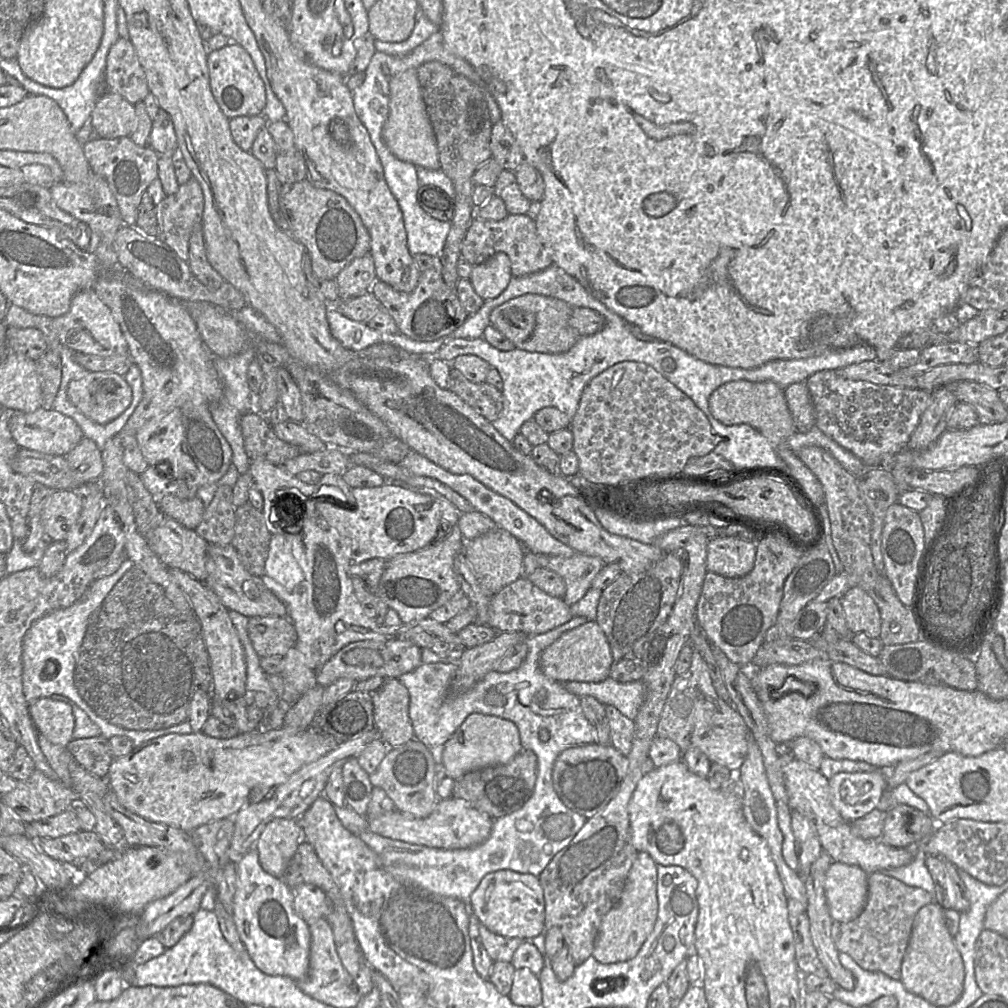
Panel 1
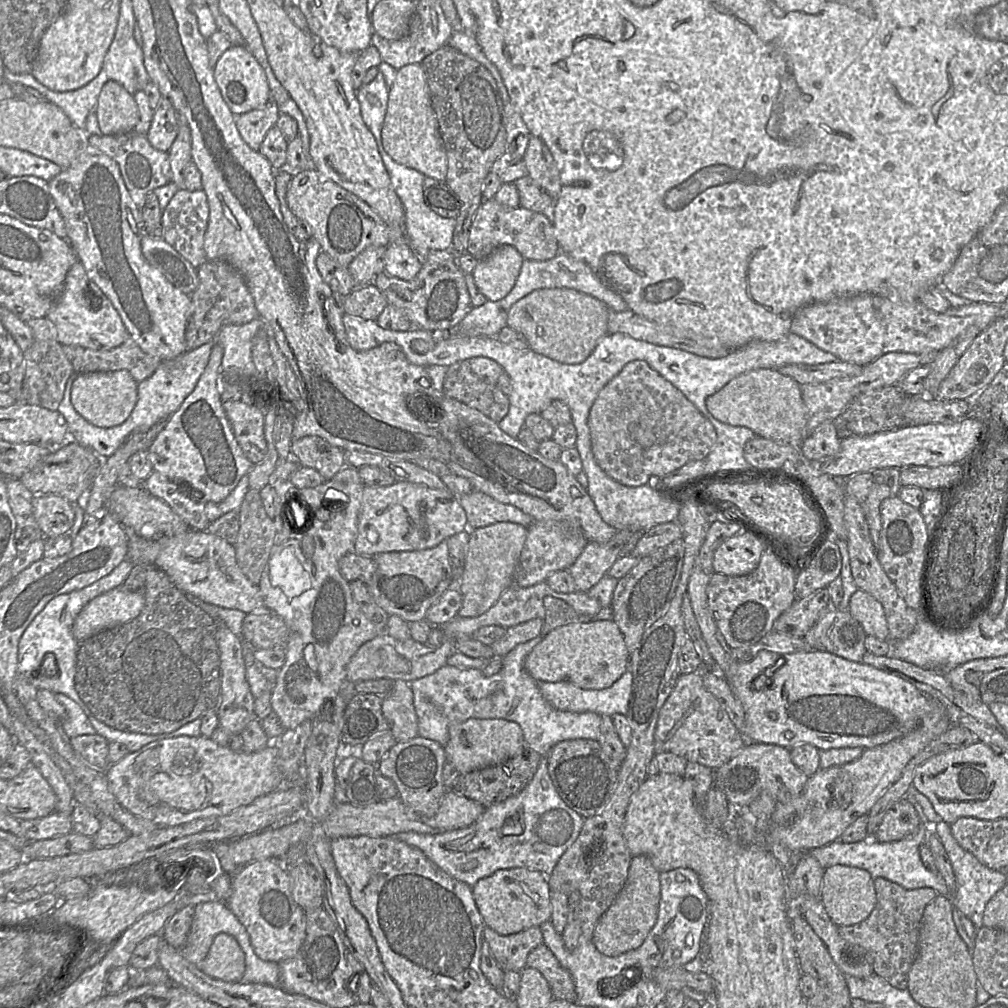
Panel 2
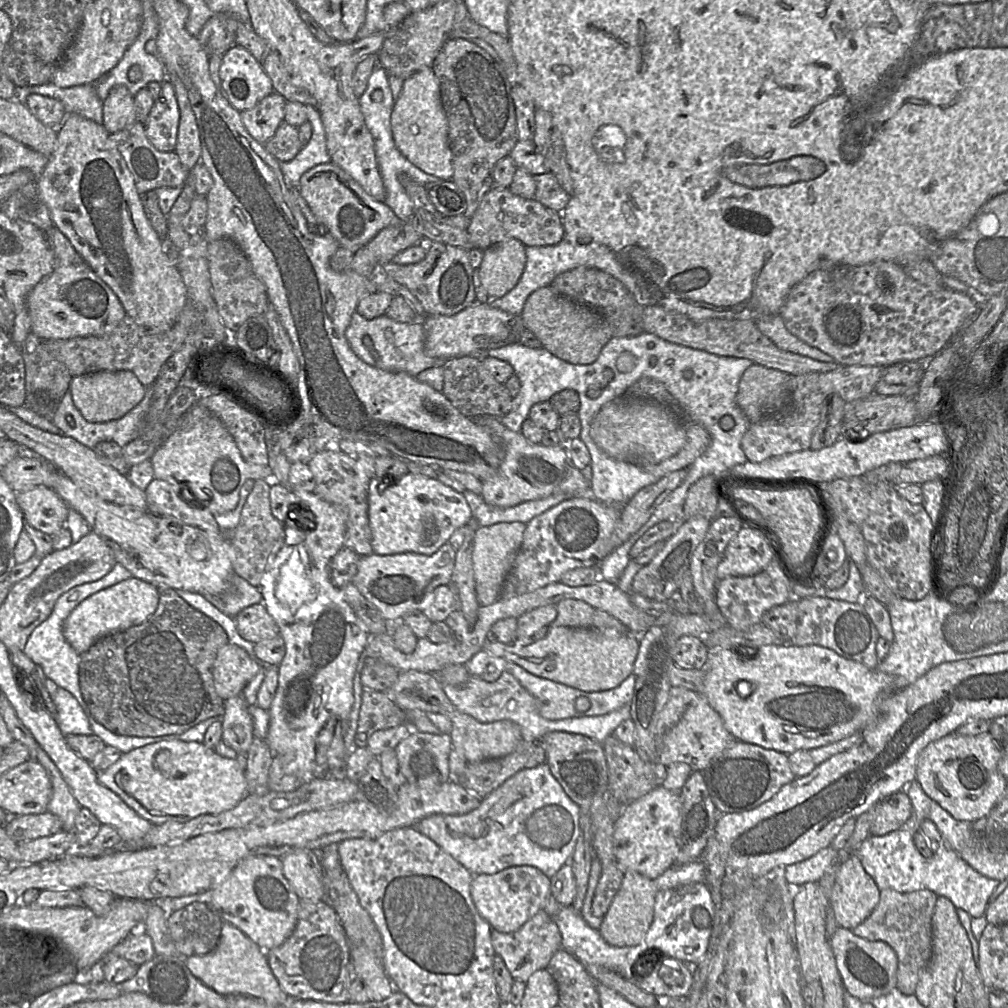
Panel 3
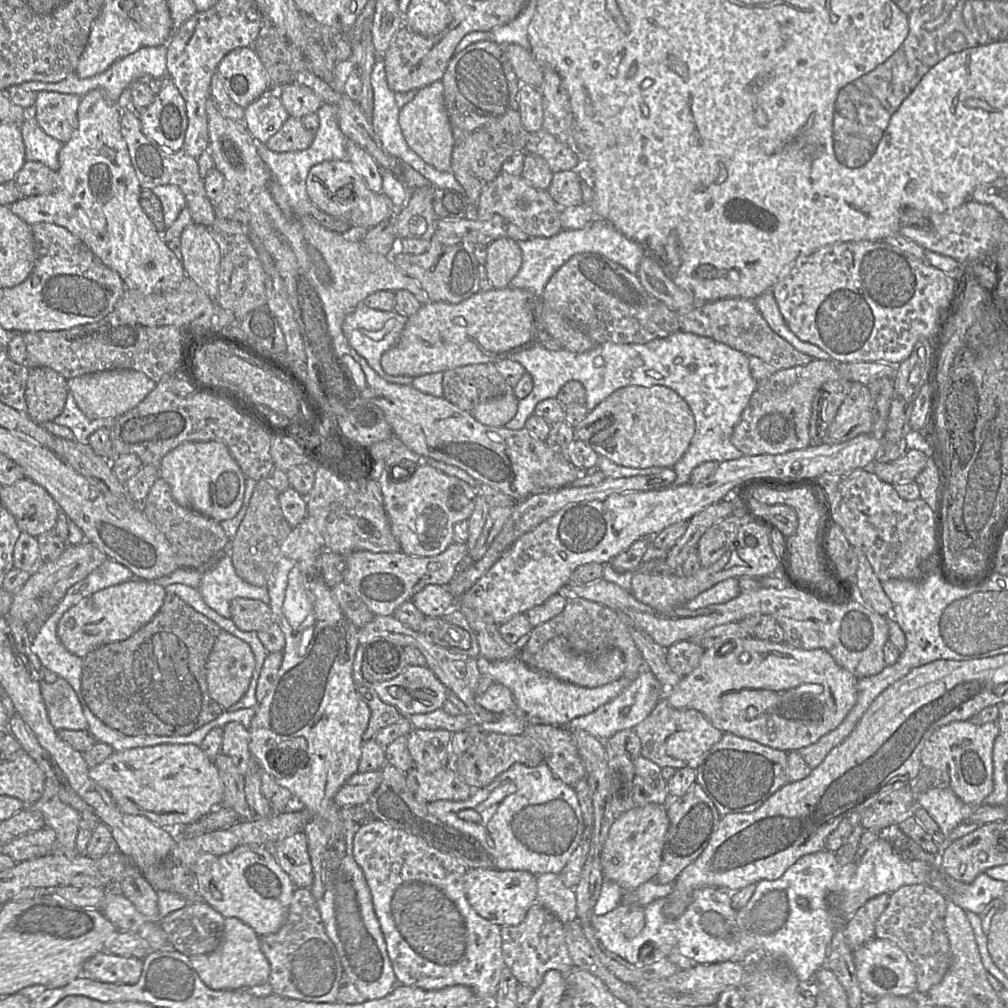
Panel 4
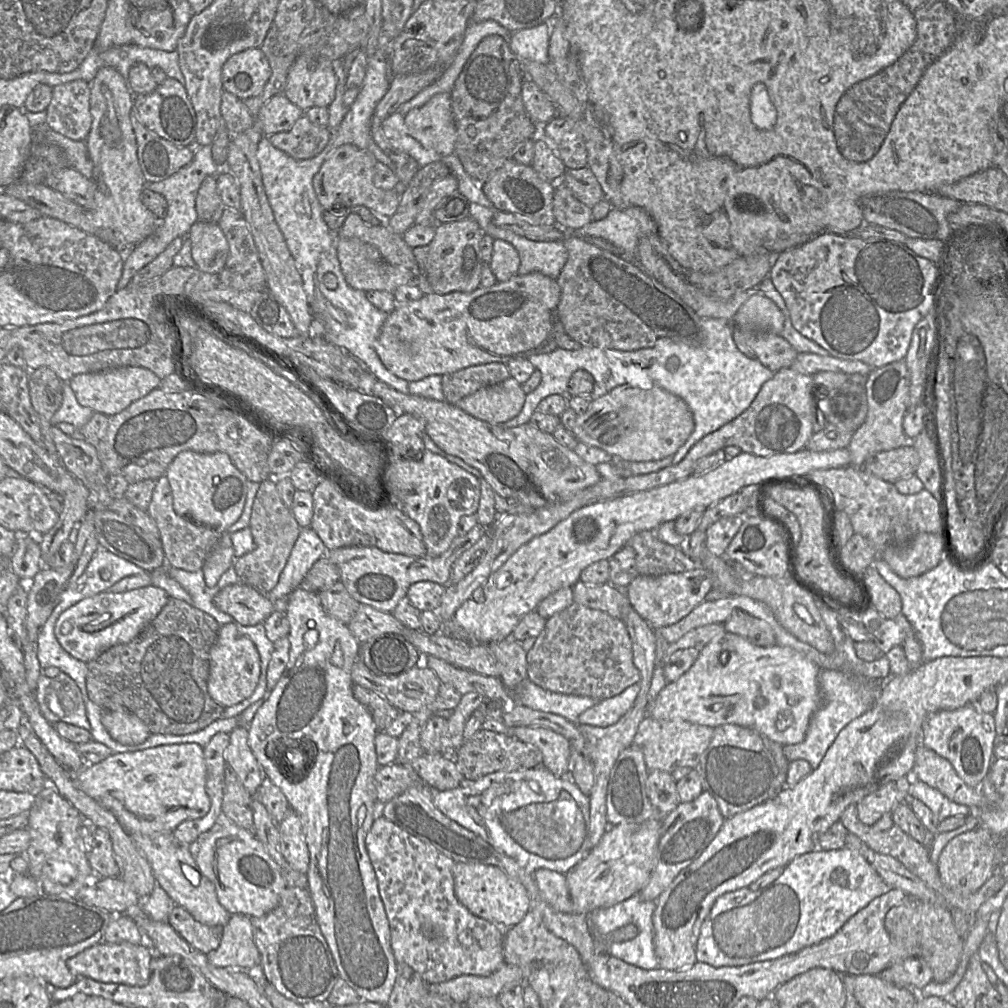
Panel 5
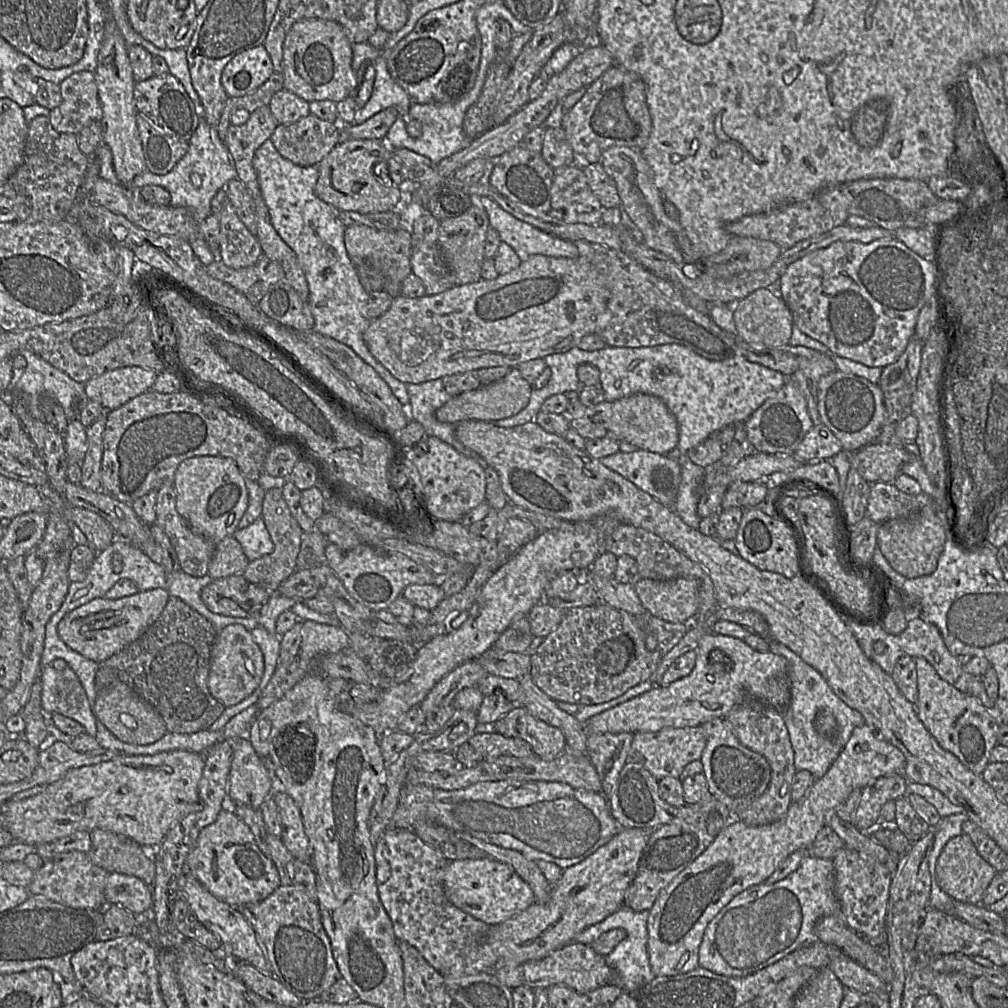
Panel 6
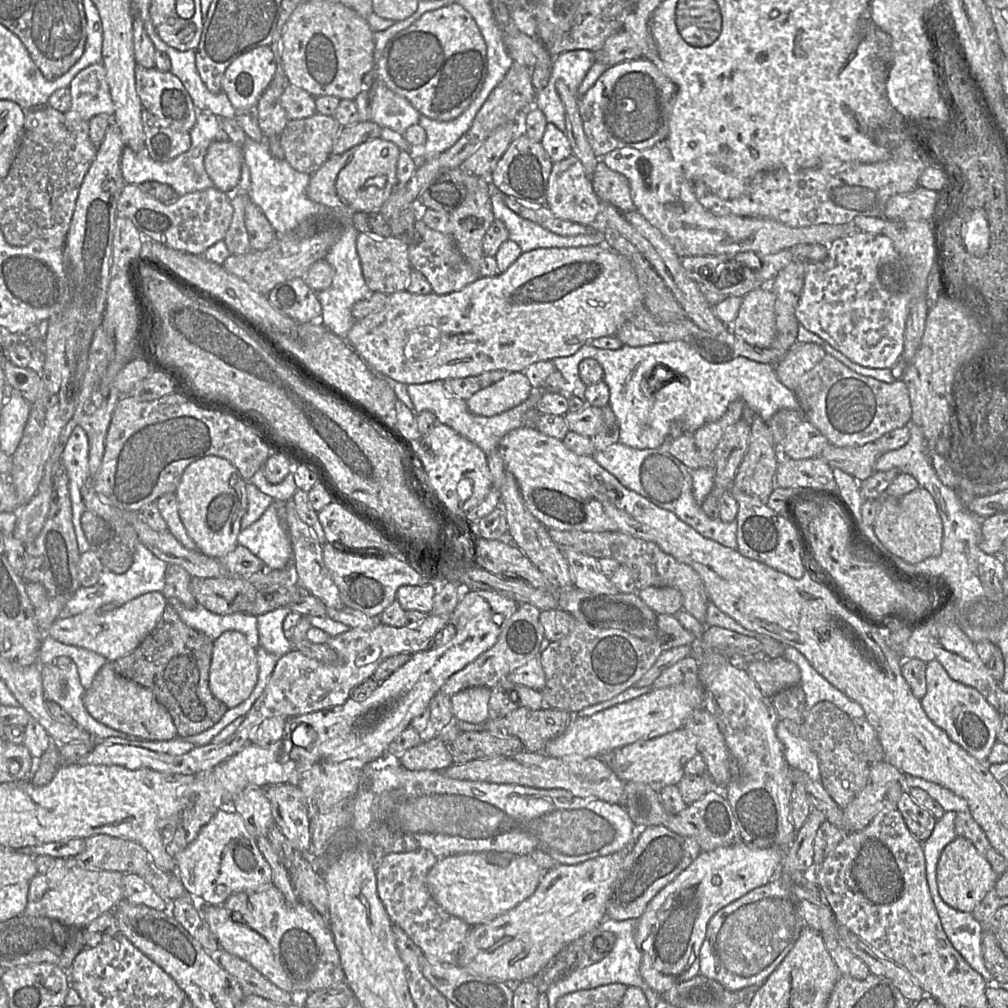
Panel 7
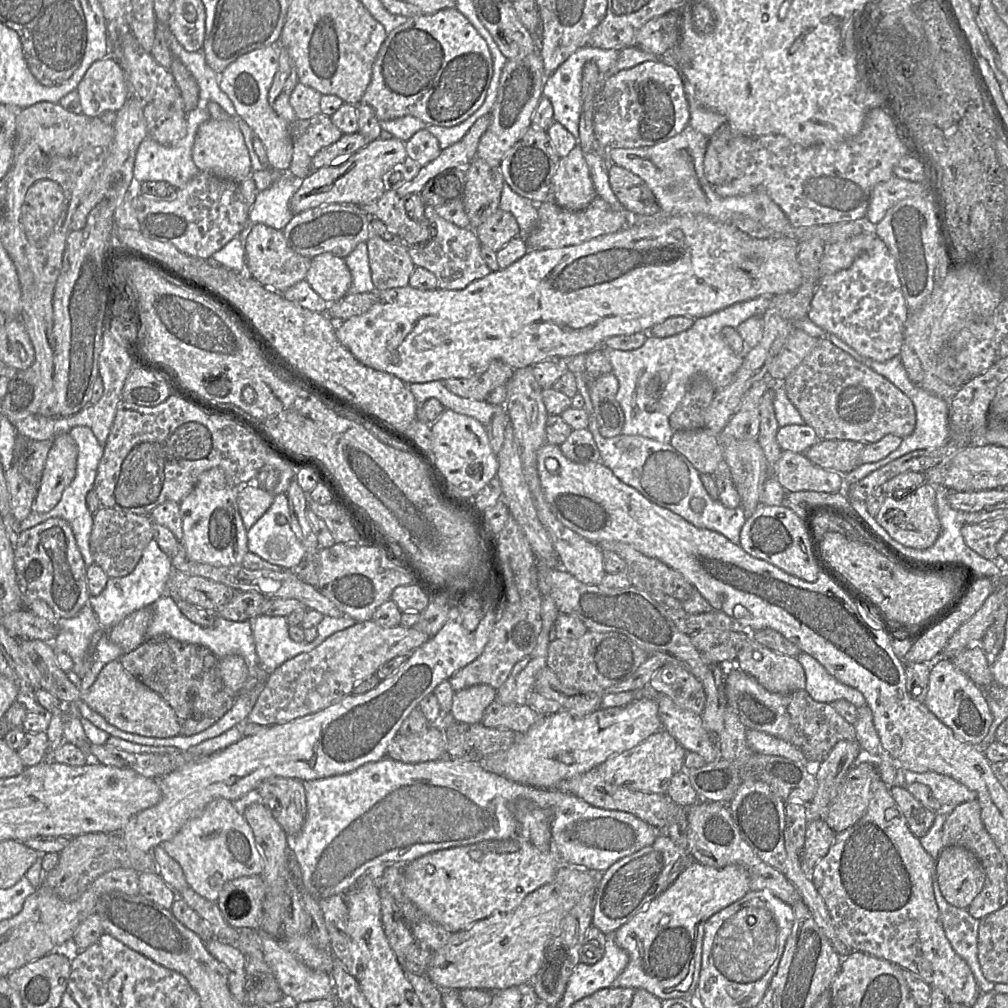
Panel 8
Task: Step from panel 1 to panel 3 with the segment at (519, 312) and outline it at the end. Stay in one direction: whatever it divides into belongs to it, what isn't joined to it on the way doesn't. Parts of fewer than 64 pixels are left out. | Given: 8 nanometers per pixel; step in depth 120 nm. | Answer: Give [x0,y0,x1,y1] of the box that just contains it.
[520,285,613,364]

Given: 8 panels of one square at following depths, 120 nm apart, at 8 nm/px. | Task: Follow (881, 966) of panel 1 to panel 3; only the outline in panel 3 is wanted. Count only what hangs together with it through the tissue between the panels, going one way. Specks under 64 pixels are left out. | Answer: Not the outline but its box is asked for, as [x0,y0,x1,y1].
[852,889,937,995]

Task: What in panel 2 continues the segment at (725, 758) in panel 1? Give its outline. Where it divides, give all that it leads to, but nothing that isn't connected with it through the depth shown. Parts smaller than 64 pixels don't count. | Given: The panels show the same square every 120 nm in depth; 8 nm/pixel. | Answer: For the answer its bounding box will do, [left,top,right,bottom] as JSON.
[654,665,746,770]

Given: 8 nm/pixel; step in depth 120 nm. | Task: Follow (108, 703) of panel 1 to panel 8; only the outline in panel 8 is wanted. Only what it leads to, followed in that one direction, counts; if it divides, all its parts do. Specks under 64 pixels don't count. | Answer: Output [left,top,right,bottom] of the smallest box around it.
[119,636,236,736]

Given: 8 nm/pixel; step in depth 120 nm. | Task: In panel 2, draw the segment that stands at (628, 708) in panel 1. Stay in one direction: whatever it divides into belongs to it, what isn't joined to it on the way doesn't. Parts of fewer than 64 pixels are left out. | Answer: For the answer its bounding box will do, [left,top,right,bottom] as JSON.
[538,671,632,717]

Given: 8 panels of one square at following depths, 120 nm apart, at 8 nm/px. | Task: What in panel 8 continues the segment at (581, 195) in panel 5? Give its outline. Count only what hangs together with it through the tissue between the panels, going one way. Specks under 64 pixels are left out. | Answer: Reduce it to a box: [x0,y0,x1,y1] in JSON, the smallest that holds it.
[608,167,661,215]

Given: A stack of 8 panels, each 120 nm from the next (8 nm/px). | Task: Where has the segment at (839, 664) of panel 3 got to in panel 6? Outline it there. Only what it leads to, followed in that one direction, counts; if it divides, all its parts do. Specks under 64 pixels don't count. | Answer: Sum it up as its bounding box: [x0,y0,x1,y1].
[585,633,791,737]

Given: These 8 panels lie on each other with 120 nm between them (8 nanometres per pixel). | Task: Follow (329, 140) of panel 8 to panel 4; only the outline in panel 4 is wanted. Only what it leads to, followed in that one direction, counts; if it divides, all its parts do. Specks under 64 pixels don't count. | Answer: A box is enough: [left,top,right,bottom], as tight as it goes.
[265,117,314,152]

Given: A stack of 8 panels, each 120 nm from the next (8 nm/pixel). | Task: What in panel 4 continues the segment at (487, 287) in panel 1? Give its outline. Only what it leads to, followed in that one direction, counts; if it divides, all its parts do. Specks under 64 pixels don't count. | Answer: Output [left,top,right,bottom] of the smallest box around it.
[485,237,522,289]

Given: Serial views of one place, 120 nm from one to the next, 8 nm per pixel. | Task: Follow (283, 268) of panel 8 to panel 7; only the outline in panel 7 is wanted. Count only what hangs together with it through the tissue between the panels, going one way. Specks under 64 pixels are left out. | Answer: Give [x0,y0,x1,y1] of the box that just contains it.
[244,200,279,251]

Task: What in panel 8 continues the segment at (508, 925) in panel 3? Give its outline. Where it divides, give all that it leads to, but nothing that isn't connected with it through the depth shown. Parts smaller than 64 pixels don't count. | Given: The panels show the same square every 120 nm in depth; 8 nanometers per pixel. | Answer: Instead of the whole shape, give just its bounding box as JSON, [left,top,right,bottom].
[402,837,562,934]

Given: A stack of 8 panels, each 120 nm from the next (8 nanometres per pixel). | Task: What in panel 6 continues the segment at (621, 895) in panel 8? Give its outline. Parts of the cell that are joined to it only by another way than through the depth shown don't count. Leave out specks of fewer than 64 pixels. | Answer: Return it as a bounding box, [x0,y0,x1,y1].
[624,819,713,911]

